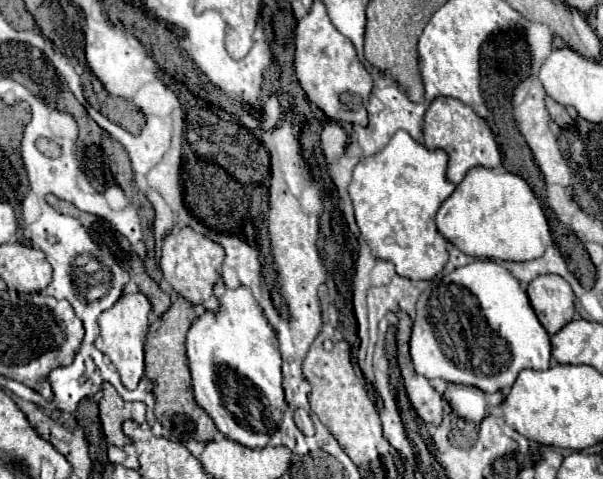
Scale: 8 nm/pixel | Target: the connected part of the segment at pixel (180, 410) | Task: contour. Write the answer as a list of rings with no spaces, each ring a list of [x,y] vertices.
[[[178,297],[172,307],[148,329],[148,341],[144,347],[146,353],[146,377],[152,379],[152,393],[156,399],[156,419],[172,433],[172,439],[186,441],[196,439],[200,443],[208,443],[216,435],[214,421],[206,415],[206,411],[196,403],[192,395],[188,357],[184,349],[184,337],[194,321],[194,305],[184,297]]]

